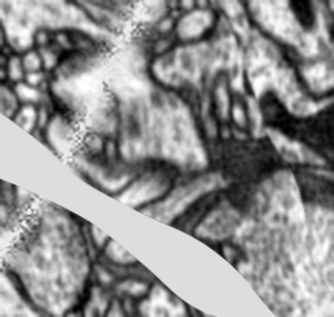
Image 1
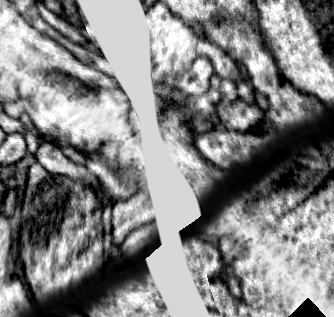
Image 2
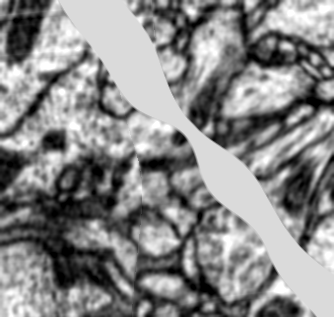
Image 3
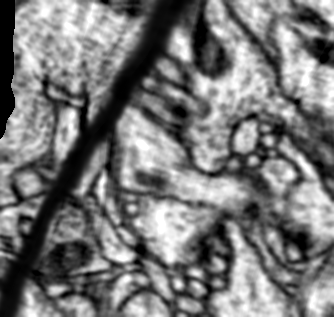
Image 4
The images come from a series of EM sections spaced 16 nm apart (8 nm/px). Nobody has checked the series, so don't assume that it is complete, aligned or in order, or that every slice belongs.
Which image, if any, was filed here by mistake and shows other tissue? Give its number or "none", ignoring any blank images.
none

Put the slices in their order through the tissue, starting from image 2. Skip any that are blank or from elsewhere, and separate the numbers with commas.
2, 1, 4, 3

